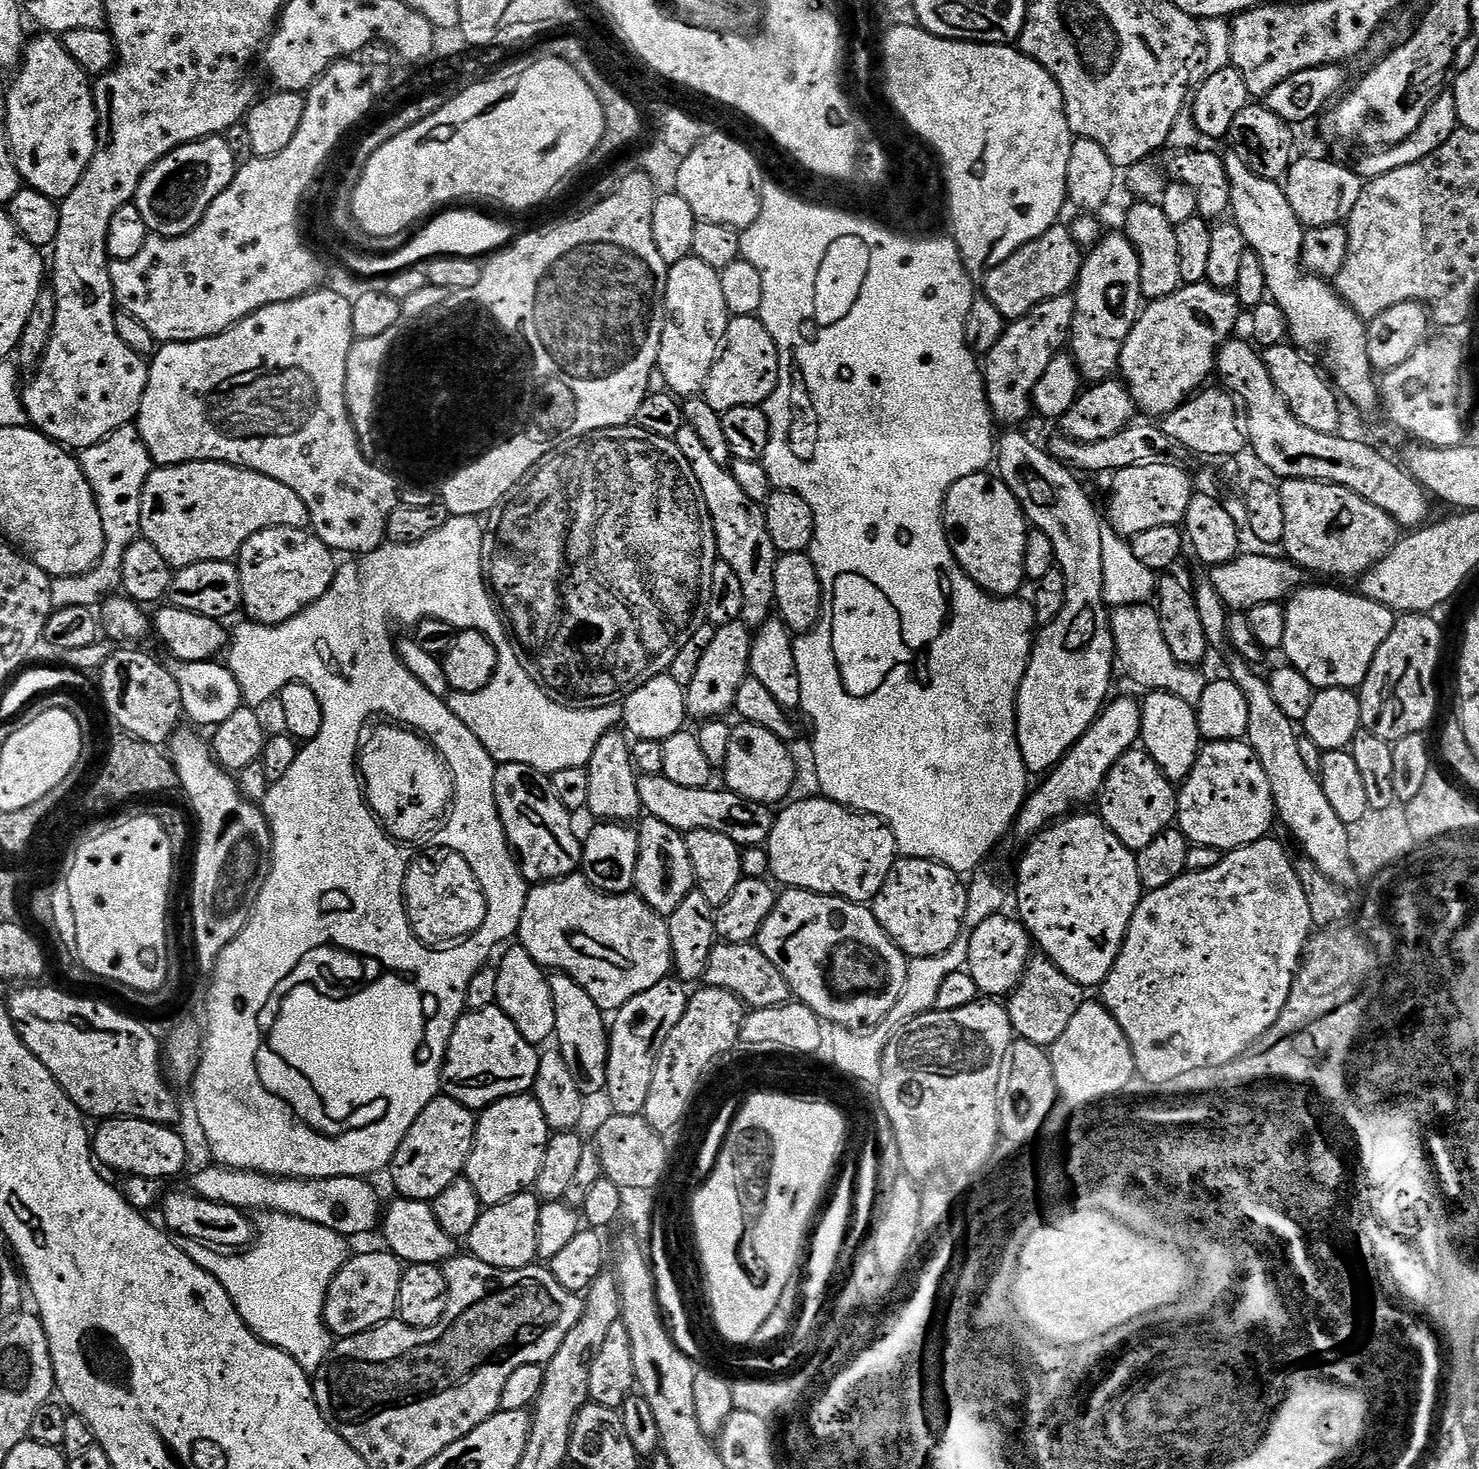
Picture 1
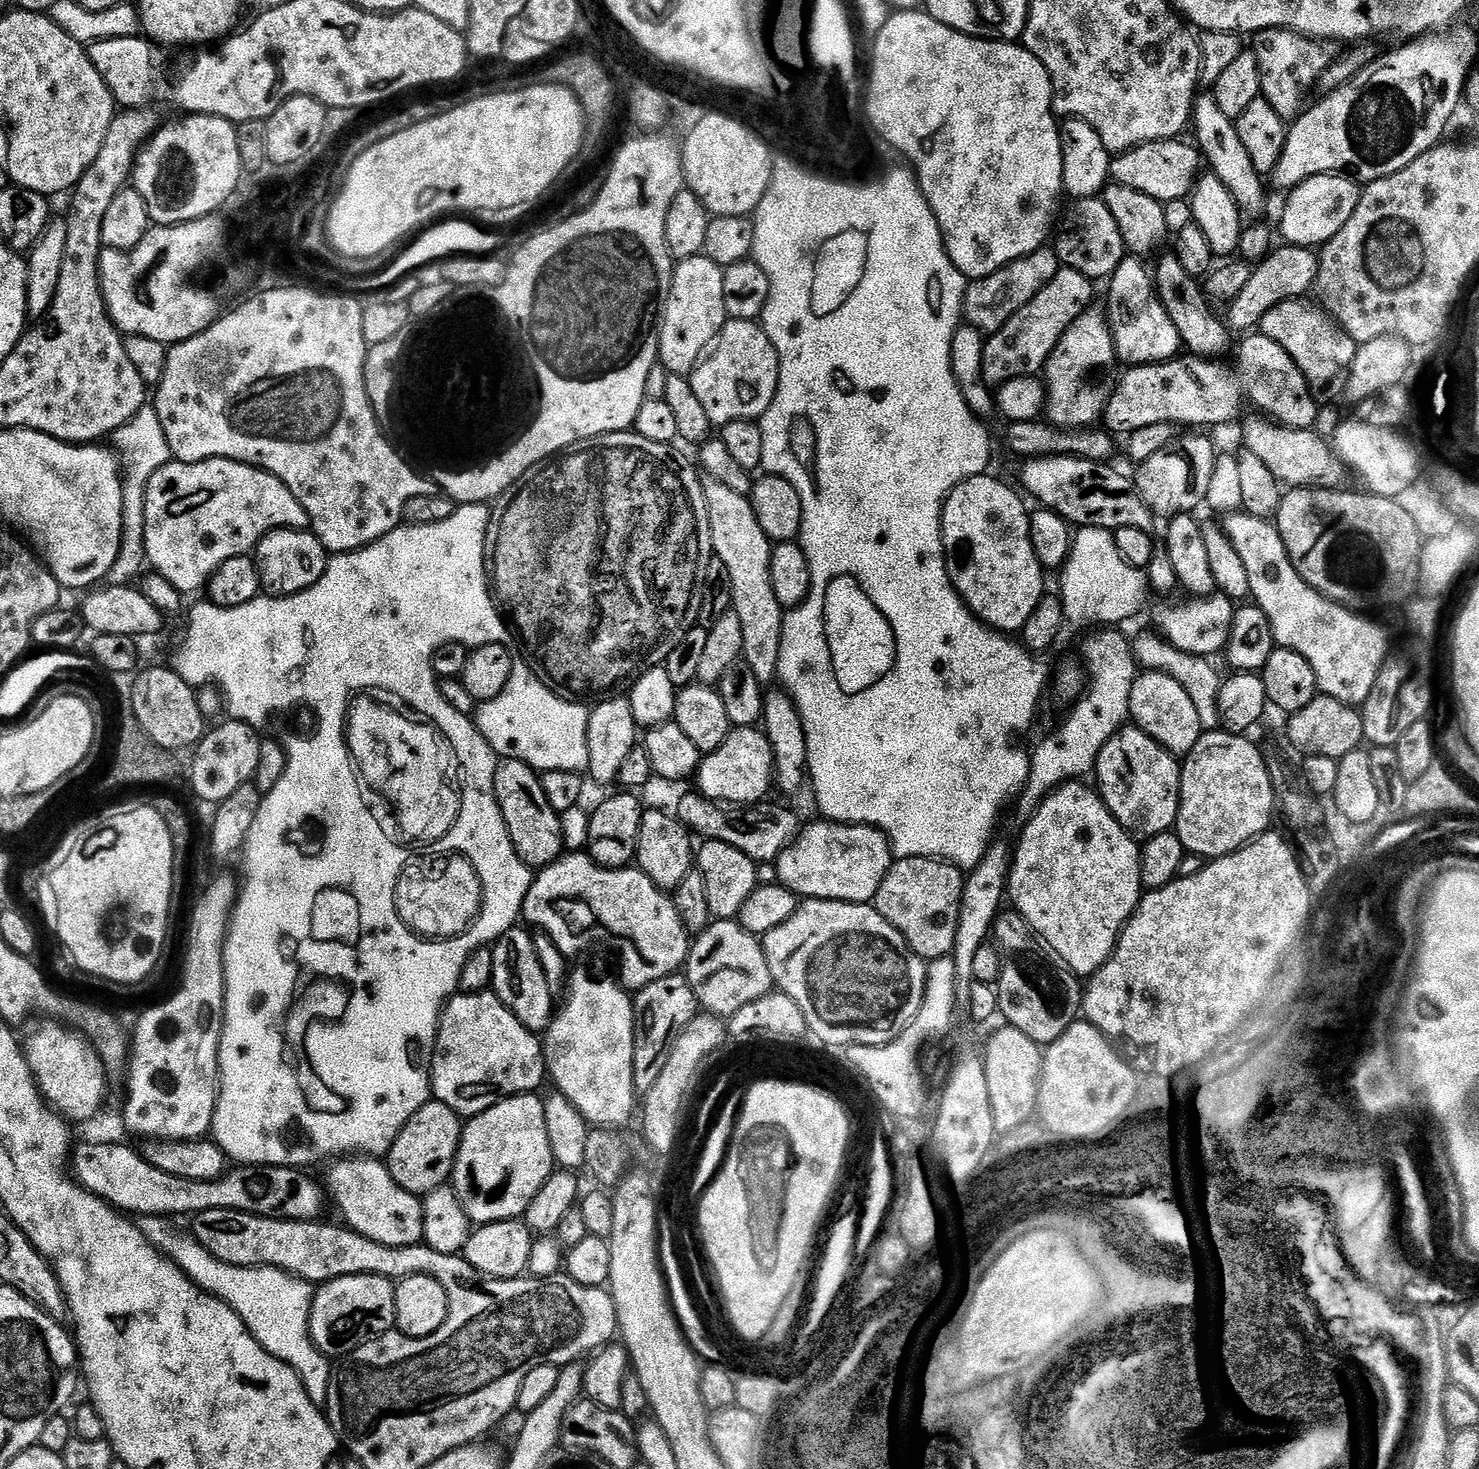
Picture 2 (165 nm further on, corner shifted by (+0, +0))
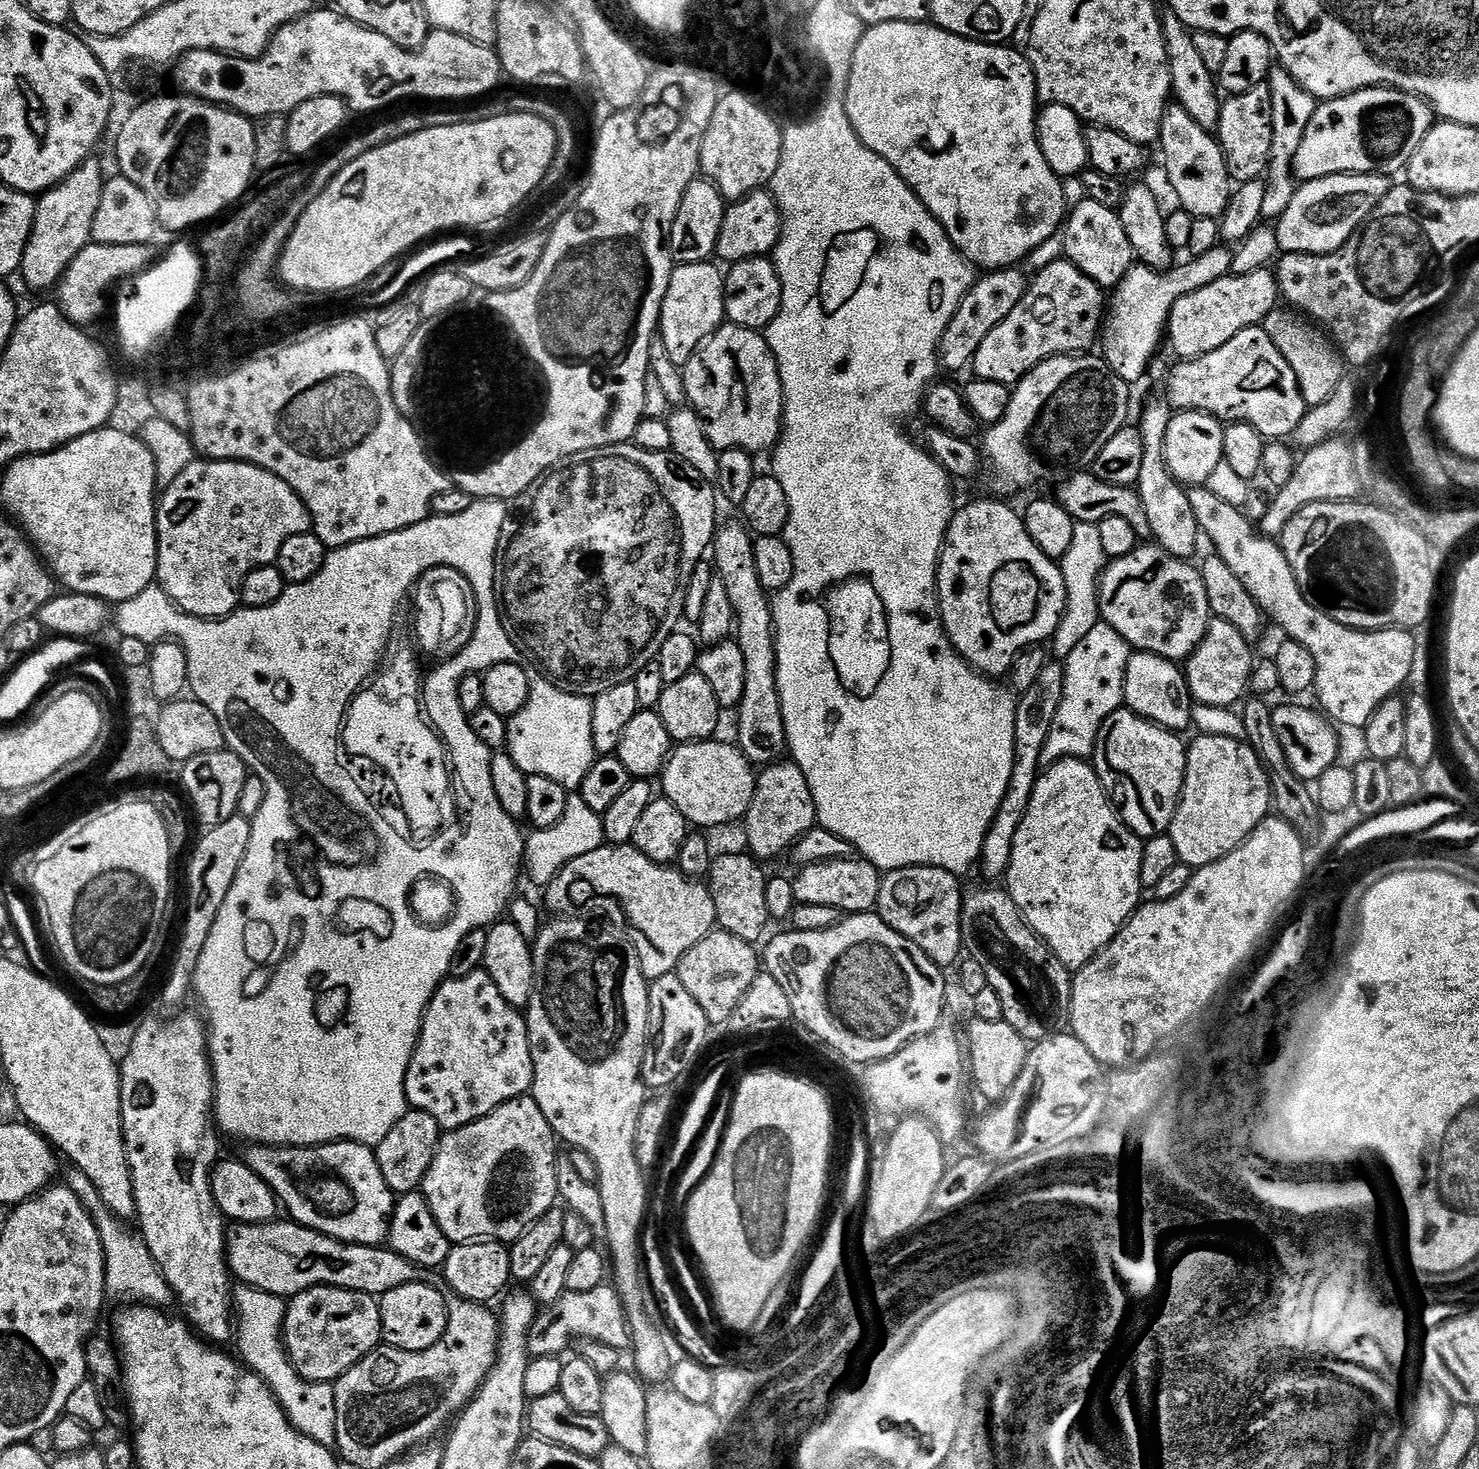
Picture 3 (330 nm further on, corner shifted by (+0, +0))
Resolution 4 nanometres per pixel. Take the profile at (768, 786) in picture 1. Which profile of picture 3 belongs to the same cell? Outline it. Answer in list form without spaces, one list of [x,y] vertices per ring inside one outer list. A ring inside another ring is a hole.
[[[720,738],[680,742],[664,763],[663,799],[669,800],[687,818],[689,825],[709,830],[715,824],[739,821],[750,806],[756,789],[757,773],[735,743],[723,744]]]

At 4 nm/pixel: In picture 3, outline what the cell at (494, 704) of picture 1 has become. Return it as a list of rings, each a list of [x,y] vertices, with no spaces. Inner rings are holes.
[[[539,675],[532,676],[530,694],[522,707],[507,721],[506,751],[528,776],[554,778],[554,782],[558,782],[566,789],[579,789],[582,778],[586,776],[586,770],[598,758],[592,737],[592,700],[589,697],[579,696],[579,694],[584,695],[579,691],[569,690],[553,682],[547,675]]]

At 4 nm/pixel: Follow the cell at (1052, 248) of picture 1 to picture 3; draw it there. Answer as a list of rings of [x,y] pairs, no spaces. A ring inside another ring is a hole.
[[[1016,266],[992,270],[981,275],[984,277],[969,287],[968,293],[957,306],[956,313],[950,318],[938,345],[938,360],[943,367],[945,364],[952,372],[959,368],[967,369],[978,346],[986,340],[986,334],[990,334],[990,330],[994,330],[994,326],[998,326],[998,322],[1002,322],[1002,318],[1006,318],[1006,314],[1014,310],[1014,306],[1018,306],[1030,283],[1029,277],[1024,277],[1020,270]]]

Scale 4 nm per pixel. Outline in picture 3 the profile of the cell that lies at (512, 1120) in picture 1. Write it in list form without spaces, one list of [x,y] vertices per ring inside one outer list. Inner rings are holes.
[[[528,1094],[508,1100],[480,1120],[445,1131],[422,1185],[426,1202],[438,1226],[442,1226],[442,1234],[450,1242],[479,1242],[485,1238],[497,1242],[517,1240],[538,1216],[553,1209],[552,1203],[557,1203],[556,1144],[558,1137],[550,1122],[546,1122],[546,1114],[542,1114],[538,1102]]]

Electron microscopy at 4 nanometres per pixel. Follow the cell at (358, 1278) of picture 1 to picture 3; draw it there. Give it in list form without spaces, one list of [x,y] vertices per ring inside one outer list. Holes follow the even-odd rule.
[[[307,1288],[287,1301],[284,1314],[284,1349],[307,1380],[335,1382],[368,1352],[382,1344],[380,1305],[375,1295],[349,1288]]]

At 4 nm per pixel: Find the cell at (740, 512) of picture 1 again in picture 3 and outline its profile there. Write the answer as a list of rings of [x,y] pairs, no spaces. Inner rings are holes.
[[[728,524],[725,528],[724,525],[717,527],[714,537],[714,568],[730,593],[730,602],[736,612],[734,639],[739,644],[742,658],[746,662],[746,690],[735,713],[737,716],[734,740],[753,766],[767,766],[777,763],[783,757],[780,755],[788,748],[782,702],[776,685],[776,633],[772,623],[770,596],[764,591],[758,578],[758,570],[754,566],[753,537],[747,527],[737,524]]]

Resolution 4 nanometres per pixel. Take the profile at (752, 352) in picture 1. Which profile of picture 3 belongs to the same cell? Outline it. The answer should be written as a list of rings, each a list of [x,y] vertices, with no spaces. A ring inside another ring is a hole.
[[[725,323],[682,365],[682,371],[687,403],[700,415],[704,433],[713,448],[742,448],[753,454],[767,453],[780,439],[780,425],[784,423],[784,391],[767,339],[757,329]]]

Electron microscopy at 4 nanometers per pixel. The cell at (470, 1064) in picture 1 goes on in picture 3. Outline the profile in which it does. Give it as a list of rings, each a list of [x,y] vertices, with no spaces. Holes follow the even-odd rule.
[[[475,970],[445,978],[424,1010],[420,1036],[416,1039],[416,1049],[412,1051],[410,1066],[406,1070],[404,1089],[409,1105],[415,1111],[430,1114],[441,1129],[461,1128],[488,1116],[508,1100],[531,1093],[533,1078],[534,1062],[530,1054],[528,1021],[521,1009],[502,998],[502,990],[494,986],[486,971]]]

